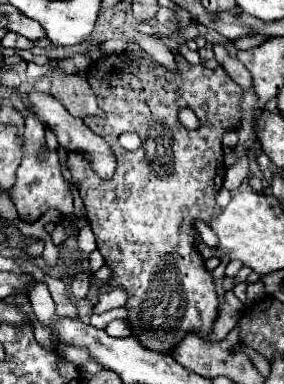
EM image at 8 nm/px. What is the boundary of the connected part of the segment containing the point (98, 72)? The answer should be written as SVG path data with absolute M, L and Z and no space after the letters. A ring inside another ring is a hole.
M107 55L89 67L89 83L97 95L99 109L103 115L85 117L85 125L93 129L99 137L103 137L117 159L117 169L113 179L101 181L89 161L85 161L83 153L69 153L69 169L73 179L79 179L79 193L85 203L89 225L97 237L97 249L105 257L105 265L113 271L113 277L99 289L101 293L111 291L113 287L121 287L127 291L129 299L125 309L129 311L125 323L131 327L131 335L139 339L139 343L147 349L155 349L161 353L171 353L179 341L195 333L199 337L207 337L217 319L217 293L211 273L205 269L203 257L197 251L197 243L193 239L195 219L209 221L213 213L219 211L215 203L215 193L223 187L225 179L225 163L223 163L223 131L235 129L239 125L239 95L241 87L221 69L207 69L203 65L191 65L185 57L177 55L179 71L167 71L165 67L145 61L145 59L129 59L125 55ZM181 107L191 107L201 121L197 131L187 131L179 119L177 111ZM123 131L135 131L141 137L141 145L155 145L155 153L149 153L145 147L137 151L125 151L117 137Z

